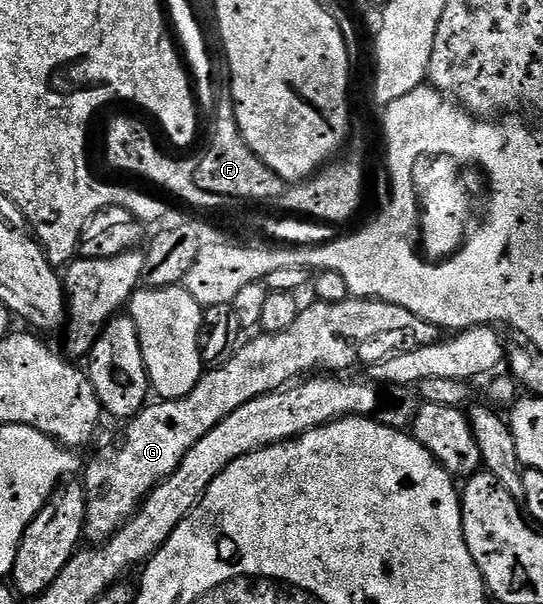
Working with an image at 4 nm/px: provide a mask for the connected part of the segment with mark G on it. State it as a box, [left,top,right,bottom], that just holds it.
[85,298,444,546]

